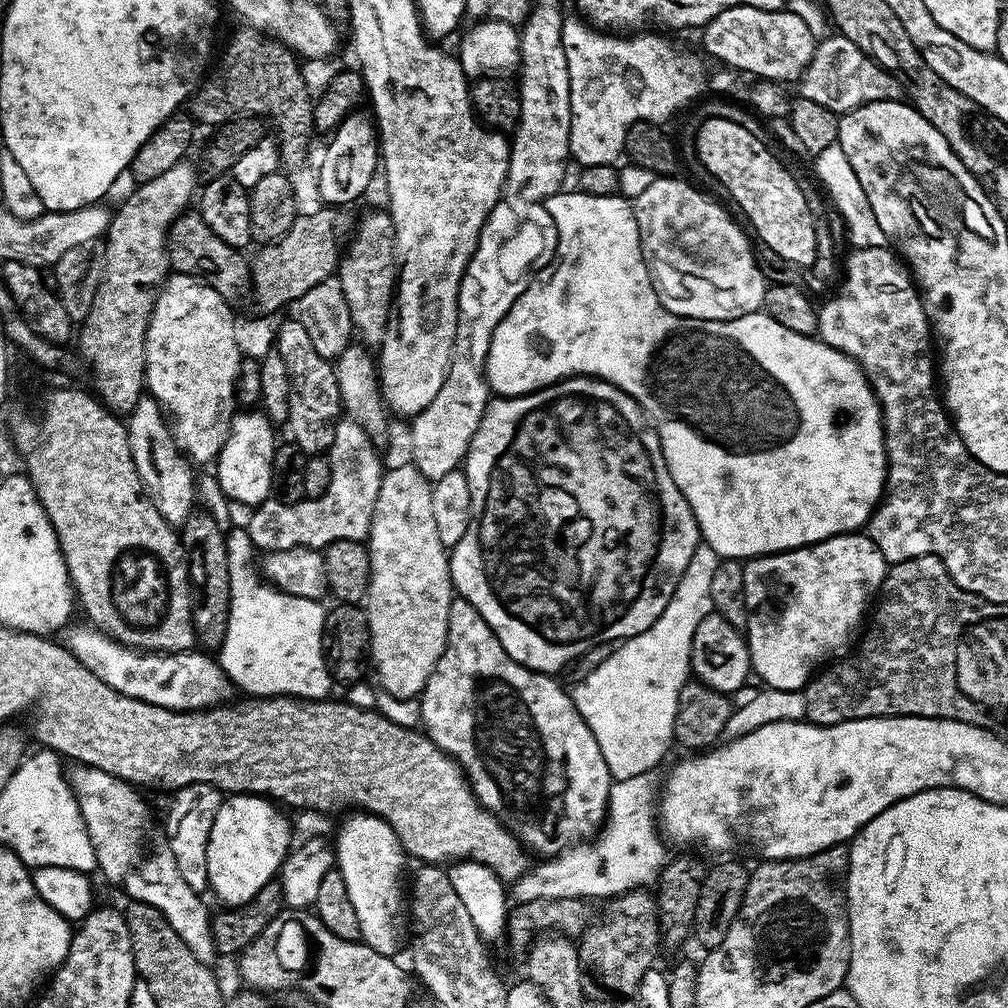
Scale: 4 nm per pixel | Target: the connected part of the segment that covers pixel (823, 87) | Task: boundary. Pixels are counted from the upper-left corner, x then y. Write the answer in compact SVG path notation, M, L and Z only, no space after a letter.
M832 34L829 40L821 39L817 43L816 52L804 69L798 87L803 99L818 102L818 106L826 106L837 114L853 112L855 108L870 102L898 100L902 96L900 82L891 72L887 72L858 46L854 46L854 42L839 34Z

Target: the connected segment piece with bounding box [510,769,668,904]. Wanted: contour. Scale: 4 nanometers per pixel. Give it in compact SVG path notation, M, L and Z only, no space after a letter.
M652 769L637 777L613 781L605 823L597 838L573 844L559 855L535 863L526 875L511 883L515 901L528 904L536 900L608 900L634 888L653 885L668 858L657 822L660 780L657 775Z

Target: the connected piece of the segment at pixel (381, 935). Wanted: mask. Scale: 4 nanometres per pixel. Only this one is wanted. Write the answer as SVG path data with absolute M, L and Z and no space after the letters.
M357 811L340 828L340 833L334 839L334 864L346 878L346 890L350 894L350 902L354 902L354 914L358 914L360 940L370 945L378 954L395 957L400 947L405 947L404 914L406 918L406 888L400 885L400 875L404 872L406 853L398 842L394 830L390 830L388 823L377 816Z

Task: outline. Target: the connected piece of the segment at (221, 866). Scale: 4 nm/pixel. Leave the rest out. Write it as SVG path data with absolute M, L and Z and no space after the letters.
M232 794L221 799L212 838L206 846L206 870L210 892L225 900L225 905L250 902L279 873L293 843L288 820L279 810L271 799L260 794Z

